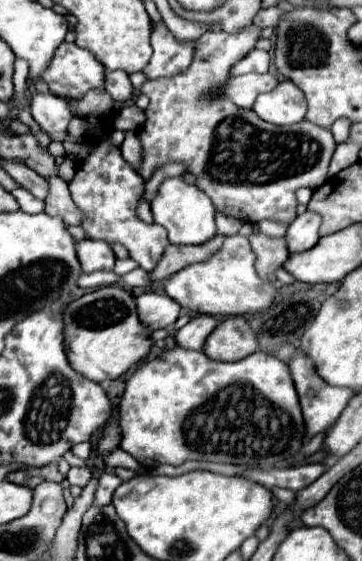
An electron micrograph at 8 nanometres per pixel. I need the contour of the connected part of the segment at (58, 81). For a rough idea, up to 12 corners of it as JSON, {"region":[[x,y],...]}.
{"region":[[69,42],[41,74],[57,96],[103,88],[105,68]]}

